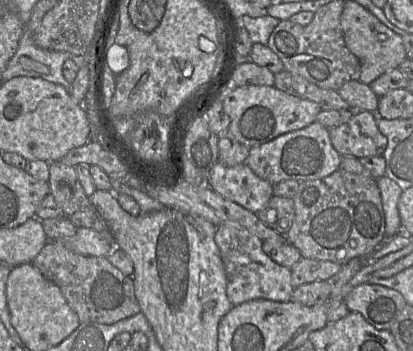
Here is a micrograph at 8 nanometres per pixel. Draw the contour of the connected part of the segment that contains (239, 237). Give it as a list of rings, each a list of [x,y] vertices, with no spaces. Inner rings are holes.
[[[225,222],[217,226],[214,239],[225,268],[226,294],[233,306],[254,299],[278,302],[291,300],[294,290],[291,269],[279,265],[266,255],[261,239],[235,222]]]

